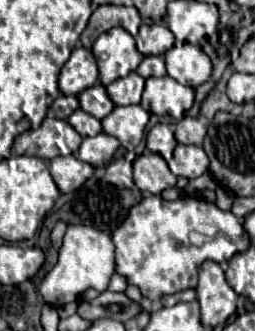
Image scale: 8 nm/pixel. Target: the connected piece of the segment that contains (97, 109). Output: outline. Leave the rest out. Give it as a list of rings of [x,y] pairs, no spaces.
[[[95,83],[93,87],[85,89],[83,93],[77,95],[77,99],[79,99],[81,109],[83,109],[85,113],[93,115],[95,119],[103,119],[103,117],[109,115],[109,113],[113,111],[113,107],[115,107],[113,101],[109,99],[105,87],[103,87],[101,83]]]

